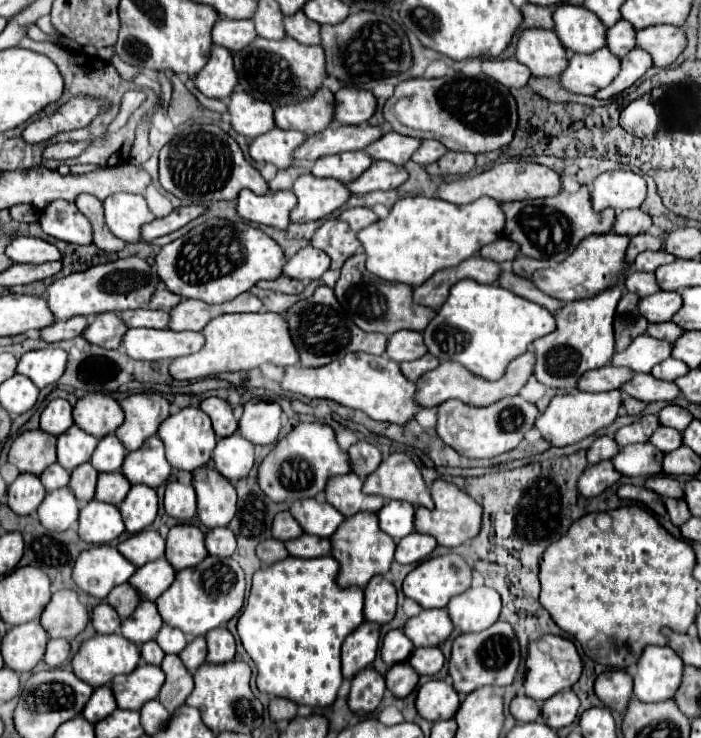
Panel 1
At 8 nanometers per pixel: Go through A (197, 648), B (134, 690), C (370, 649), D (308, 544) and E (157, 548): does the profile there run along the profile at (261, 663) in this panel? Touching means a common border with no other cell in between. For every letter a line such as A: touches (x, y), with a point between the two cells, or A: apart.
A: apart
B: apart
C: touches (341, 646)
D: touches (308, 558)
E: apart

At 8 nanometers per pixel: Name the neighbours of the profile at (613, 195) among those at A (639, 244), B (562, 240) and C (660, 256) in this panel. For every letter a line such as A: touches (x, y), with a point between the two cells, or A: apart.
A: apart
B: touches (592, 205)
C: apart

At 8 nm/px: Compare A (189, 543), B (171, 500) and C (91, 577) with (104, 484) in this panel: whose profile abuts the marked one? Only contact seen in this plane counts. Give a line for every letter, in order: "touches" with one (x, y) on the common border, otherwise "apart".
A: apart
B: apart
C: apart

